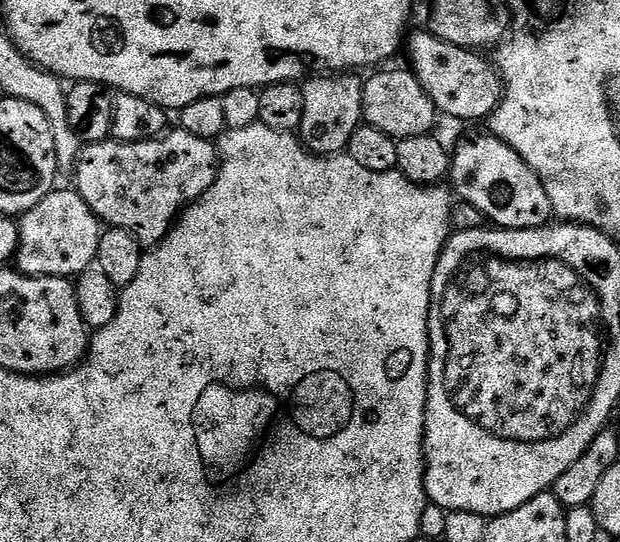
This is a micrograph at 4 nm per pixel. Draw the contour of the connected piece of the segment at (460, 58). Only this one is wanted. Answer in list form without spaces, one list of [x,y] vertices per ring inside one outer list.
[[[428,30],[418,32],[410,40],[410,64],[415,79],[428,94],[443,117],[451,116],[454,120],[485,121],[498,109],[502,101],[504,85],[495,65],[485,60],[485,55],[469,48],[452,46],[436,38]]]

